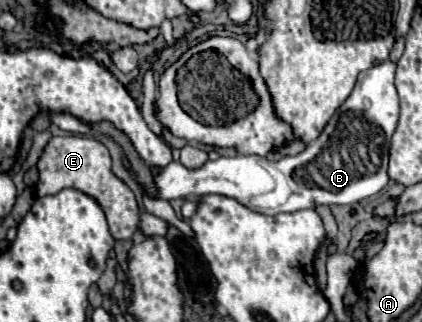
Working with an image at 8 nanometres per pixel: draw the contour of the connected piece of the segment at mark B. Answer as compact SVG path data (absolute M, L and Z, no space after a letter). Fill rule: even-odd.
M386 60L360 72L352 94L330 118L324 132L300 154L284 156L278 162L250 154L238 154L232 158L220 156L218 160L208 160L204 166L194 170L182 166L180 162L170 162L154 176L158 196L164 200L174 200L220 194L234 198L254 212L274 216L316 206L348 206L380 194L390 182L390 176L386 174L390 160L390 138L398 126L400 114L398 92L394 90L394 70L396 64ZM358 156L362 164L358 164Z

